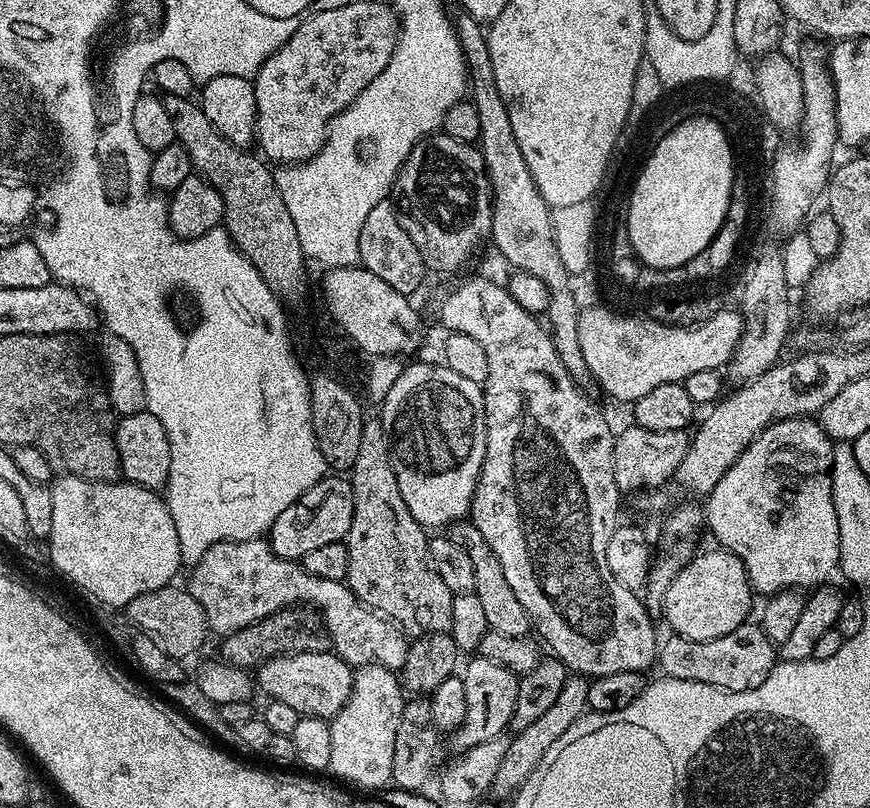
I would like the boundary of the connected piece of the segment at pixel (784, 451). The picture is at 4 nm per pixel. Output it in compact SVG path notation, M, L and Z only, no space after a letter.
M795 416L789 420L778 420L766 430L762 430L762 434L758 434L758 438L754 438L754 442L750 442L750 446L746 446L746 450L740 455L738 462L734 462L734 466L730 466L730 470L726 470L726 474L722 474L722 478L718 478L718 486L714 486L714 490L708 493L706 497L707 527L709 529L712 527L713 534L720 539L717 540L719 547L733 552L743 562L746 566L746 574L748 575L749 582L752 583L753 589L759 595L761 592L761 597L767 598L788 589L815 589L827 581L824 579L832 571L834 573L837 571L840 563L840 539L838 538L838 514L834 510L834 494L832 493L833 447L833 439L825 434L819 419L809 418L807 416Z

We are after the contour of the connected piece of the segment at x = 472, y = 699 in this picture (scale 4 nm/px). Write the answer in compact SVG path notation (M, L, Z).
M477 655L462 668L462 679L466 692L466 716L459 729L451 737L452 744L459 750L478 746L478 742L490 742L490 738L505 735L510 718L514 714L514 698L518 698L518 677L506 666L490 662L485 656Z

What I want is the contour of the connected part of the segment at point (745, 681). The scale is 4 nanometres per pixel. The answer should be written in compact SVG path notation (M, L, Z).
M745 622L738 626L738 630L730 630L730 634L722 634L722 638L710 638L706 642L694 642L675 634L669 637L658 648L658 668L664 676L702 682L727 692L754 690L754 686L762 686L778 663L777 645L756 622Z

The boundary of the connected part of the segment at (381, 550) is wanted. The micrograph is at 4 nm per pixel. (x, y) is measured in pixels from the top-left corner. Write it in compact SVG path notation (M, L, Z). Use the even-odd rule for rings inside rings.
M366 426L362 430L362 442L358 445L360 453L354 458L350 469L353 488L354 516L346 537L349 552L349 568L346 577L348 589L374 612L395 622L405 633L413 637L429 632L448 632L451 626L451 604L454 593L449 590L432 567L429 560L429 537L424 525L420 524L406 510L402 490L398 490L398 478L394 474L392 453L383 427Z

